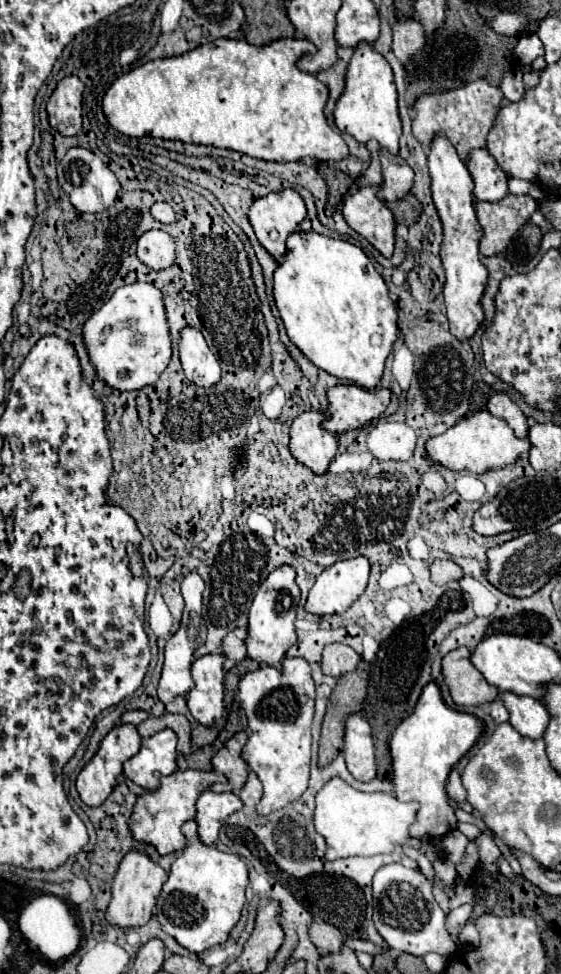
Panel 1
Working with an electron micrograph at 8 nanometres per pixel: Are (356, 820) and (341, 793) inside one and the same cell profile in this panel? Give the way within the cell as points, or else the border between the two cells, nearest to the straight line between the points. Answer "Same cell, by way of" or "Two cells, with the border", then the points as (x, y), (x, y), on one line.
Same cell, by way of (341, 809)

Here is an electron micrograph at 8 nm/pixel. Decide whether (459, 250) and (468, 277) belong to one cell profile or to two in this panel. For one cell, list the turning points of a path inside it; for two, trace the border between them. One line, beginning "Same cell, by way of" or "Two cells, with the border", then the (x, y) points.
Same cell, by way of (465, 264)

